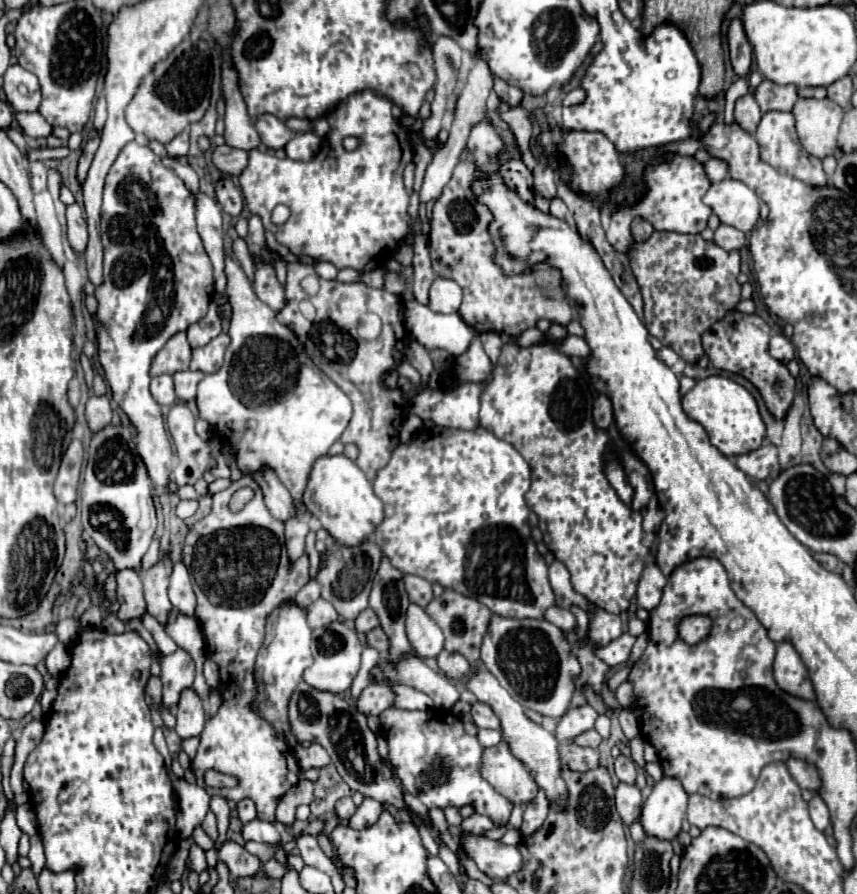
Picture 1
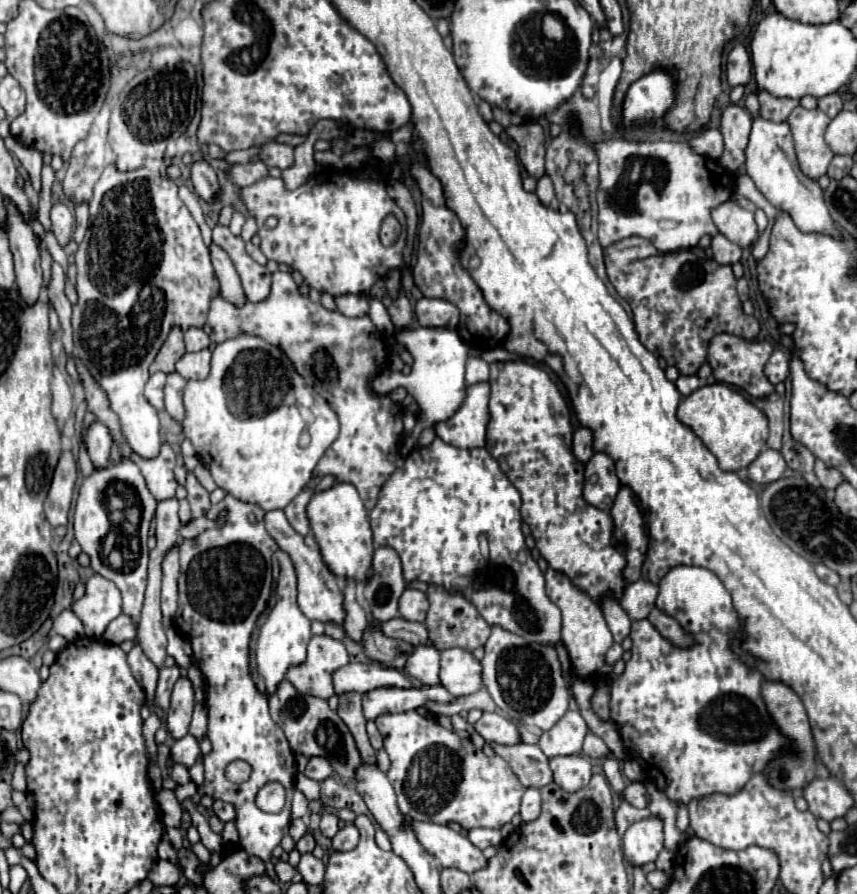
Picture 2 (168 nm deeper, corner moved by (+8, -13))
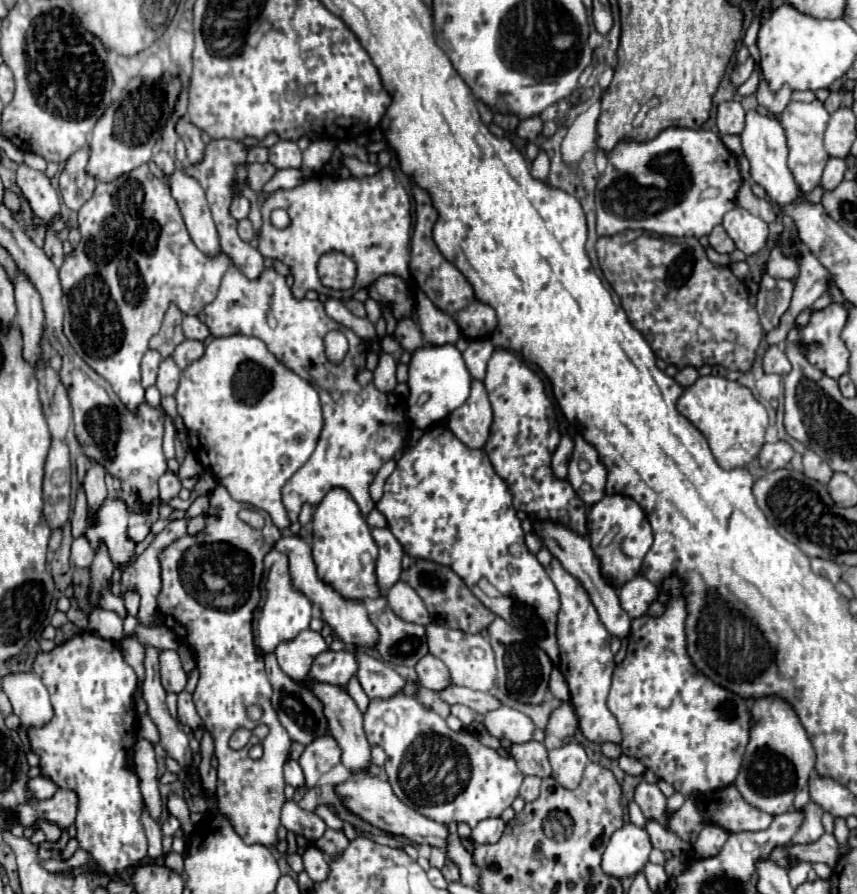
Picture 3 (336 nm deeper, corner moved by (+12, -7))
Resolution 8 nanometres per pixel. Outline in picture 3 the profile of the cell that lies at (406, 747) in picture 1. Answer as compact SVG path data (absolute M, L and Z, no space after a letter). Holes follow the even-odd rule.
M398 693L390 699L370 699L370 705L364 713L364 733L370 747L378 745L386 753L384 769L396 797L400 797L400 801L404 801L410 809L438 823L468 823L474 829L482 819L500 817L502 811L508 809L518 797L524 775L512 757L502 757L496 749L482 745L476 735L466 729L452 731L446 725L446 719L442 719L432 709L424 709L414 697L406 693Z

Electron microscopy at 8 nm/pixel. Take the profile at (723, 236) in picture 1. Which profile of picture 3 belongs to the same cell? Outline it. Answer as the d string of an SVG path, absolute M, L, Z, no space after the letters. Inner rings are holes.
M716 225L716 229L708 235L710 239L710 245L714 251L718 253L732 253L736 247L734 247L734 241L728 237L728 233L724 231L722 225Z

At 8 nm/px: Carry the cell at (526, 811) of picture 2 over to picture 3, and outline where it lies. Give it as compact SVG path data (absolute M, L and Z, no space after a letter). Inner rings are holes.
M530 775L530 777L524 777L524 783L520 787L520 797L524 797L524 801L534 801L540 793L540 777L536 775Z

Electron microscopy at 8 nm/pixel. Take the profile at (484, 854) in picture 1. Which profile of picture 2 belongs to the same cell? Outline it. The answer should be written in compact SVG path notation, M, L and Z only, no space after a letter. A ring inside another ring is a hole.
M410 821L422 847L432 853L442 867L454 867L468 875L488 865L488 859L464 835L436 823Z

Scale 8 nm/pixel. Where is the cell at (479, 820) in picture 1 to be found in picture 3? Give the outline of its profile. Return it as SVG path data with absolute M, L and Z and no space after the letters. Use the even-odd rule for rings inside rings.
M484 819L472 829L472 839L476 843L496 843L504 833L506 823L502 819Z

